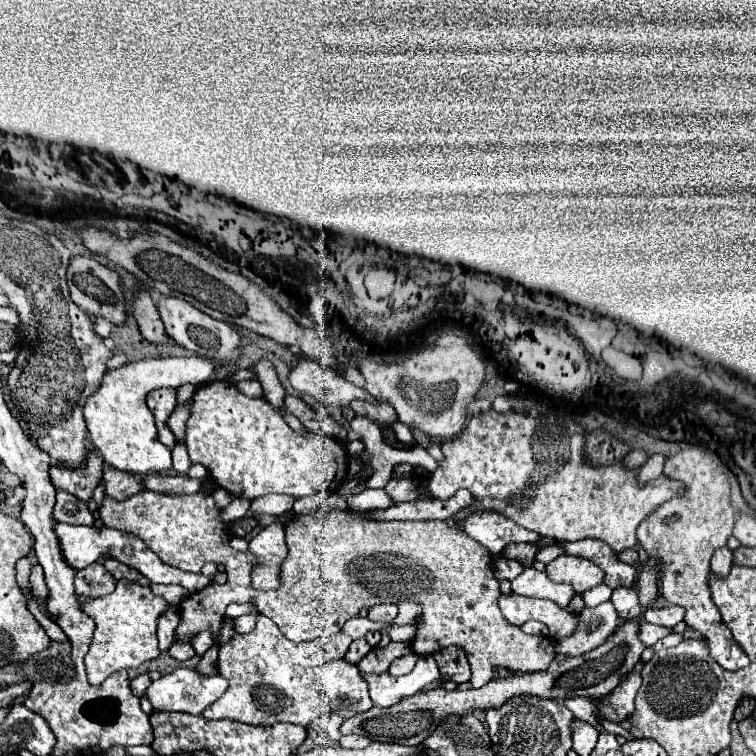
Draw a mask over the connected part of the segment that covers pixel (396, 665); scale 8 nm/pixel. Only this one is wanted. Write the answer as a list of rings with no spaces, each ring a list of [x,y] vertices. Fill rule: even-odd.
[[[411,651],[411,653],[407,653],[407,655],[397,657],[397,659],[391,663],[389,673],[391,673],[391,675],[407,675],[407,673],[411,673],[411,671],[413,671],[413,667],[415,667],[417,659],[419,659],[419,655],[417,655],[417,653],[413,653],[413,651]]]

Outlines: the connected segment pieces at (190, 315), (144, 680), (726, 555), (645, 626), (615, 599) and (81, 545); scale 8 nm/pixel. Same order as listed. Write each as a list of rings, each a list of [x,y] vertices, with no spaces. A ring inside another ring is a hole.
[[[157,297],[157,309],[161,313],[161,321],[165,325],[165,333],[169,339],[173,339],[179,347],[199,355],[199,357],[209,357],[209,359],[219,359],[223,361],[223,365],[229,365],[229,359],[235,361],[239,357],[239,335],[237,331],[225,323],[225,321],[217,321],[209,315],[205,315],[203,311],[195,309],[193,305],[189,305],[187,301],[179,299],[179,297]]]
[[[147,673],[137,675],[135,679],[131,679],[131,691],[133,691],[137,697],[143,697],[149,685],[151,685],[151,679],[149,679],[149,675],[147,675]]]
[[[719,547],[713,553],[713,571],[723,577],[723,575],[729,573],[731,565],[733,565],[733,551],[727,549],[727,547]]]
[[[643,621],[643,623],[641,623],[641,629],[639,629],[639,637],[641,637],[641,641],[647,643],[647,647],[651,647],[651,645],[655,645],[659,639],[667,637],[671,631],[673,631],[673,629],[657,627],[657,625],[651,625],[651,623],[645,623],[645,621]]]
[[[617,587],[611,595],[611,603],[615,605],[619,617],[627,619],[629,611],[639,603],[639,597],[637,597],[637,591],[631,587]]]
[[[55,523],[55,533],[61,541],[61,551],[67,559],[67,563],[73,567],[73,569],[83,569],[103,557],[111,557],[111,559],[117,559],[133,569],[137,569],[139,573],[143,573],[151,583],[163,583],[163,585],[181,585],[185,587],[189,593],[195,593],[195,591],[201,591],[205,585],[207,585],[207,577],[201,575],[201,573],[187,573],[187,571],[179,571],[175,567],[169,567],[165,565],[137,535],[133,533],[123,533],[123,531],[117,531],[117,529],[109,529],[109,527],[95,527],[95,525],[89,525],[89,527],[73,527],[73,525],[67,525],[67,523]]]

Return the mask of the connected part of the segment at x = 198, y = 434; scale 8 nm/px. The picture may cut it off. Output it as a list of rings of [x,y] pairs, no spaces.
[[[227,379],[207,383],[195,393],[185,445],[191,461],[205,465],[217,485],[249,501],[267,493],[307,497],[327,489],[335,491],[349,471],[349,455],[341,441],[313,431],[305,435],[293,431],[267,399],[247,397]]]

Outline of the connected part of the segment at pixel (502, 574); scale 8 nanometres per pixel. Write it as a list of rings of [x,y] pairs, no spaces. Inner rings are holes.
[[[499,559],[499,561],[495,561],[495,577],[499,581],[503,581],[503,579],[513,581],[523,571],[525,571],[525,565],[519,559]]]

